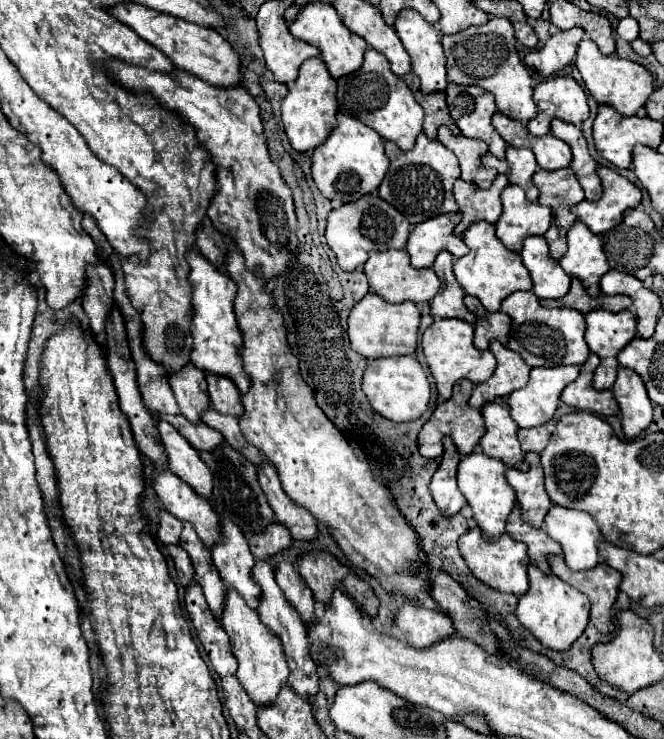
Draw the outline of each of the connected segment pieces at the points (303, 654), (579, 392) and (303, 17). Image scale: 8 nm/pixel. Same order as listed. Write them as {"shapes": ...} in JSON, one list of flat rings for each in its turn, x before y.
{"shapes":[[[256,561,254,569,252,569,252,577,254,581,260,585,262,589,262,603,258,607,258,615,260,621,280,639,284,653,286,653,286,661,290,667,290,677,288,677,288,687,298,693,300,697,312,697,318,693,318,673,316,673,316,665,310,657,308,651,308,639,306,639,306,627,300,621,300,615,296,613,296,609,292,609,292,605,288,605,288,601,284,599,284,593,280,591,280,587,276,585,274,579,274,571,270,569,270,565,266,561]],[[590,353,588,361,580,367,580,375,576,381,572,381,564,391,562,391,562,401,570,407,576,407,580,411,590,411,602,417,608,415,616,415,618,413,618,403,612,395,612,391,596,391,592,387,592,377,594,377,594,369,598,367,600,359,596,357,596,353]],[[308,3,296,21,290,25,290,33,294,37,300,37,302,41,308,41,310,45,316,45,322,51,322,59,334,79,340,79,344,75,350,75,362,67,362,57,366,51,366,41,352,33,338,17,336,9,330,3]]]}

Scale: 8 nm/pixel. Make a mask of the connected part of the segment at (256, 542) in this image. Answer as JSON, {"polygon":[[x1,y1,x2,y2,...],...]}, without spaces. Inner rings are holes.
{"polygon":[[274,521,262,535,252,535,248,539,248,545,256,559,270,559,272,555,288,549,292,545,292,539,288,529,284,529,284,525]]}

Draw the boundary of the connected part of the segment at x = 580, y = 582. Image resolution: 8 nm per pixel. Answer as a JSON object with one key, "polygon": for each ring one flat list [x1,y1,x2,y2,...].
{"polygon":[[550,555,548,563,550,563,554,575,558,575,562,581,566,581,574,589,582,591,584,595,588,595,588,599,592,603,590,621,596,625,596,629,600,633,612,633,614,623,612,623,610,609,616,601,618,587,622,581,620,573,606,563,600,563,590,571,578,571,576,573,576,571,570,571,566,567,562,557,556,557,556,555]]}

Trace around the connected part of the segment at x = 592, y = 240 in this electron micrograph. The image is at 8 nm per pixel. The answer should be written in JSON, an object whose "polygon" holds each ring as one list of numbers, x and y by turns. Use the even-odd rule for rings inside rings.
{"polygon":[[576,221,568,231,568,251,560,259,560,265,570,277,578,277,582,281,590,297,600,295,600,277,610,269,602,239,582,221]]}

